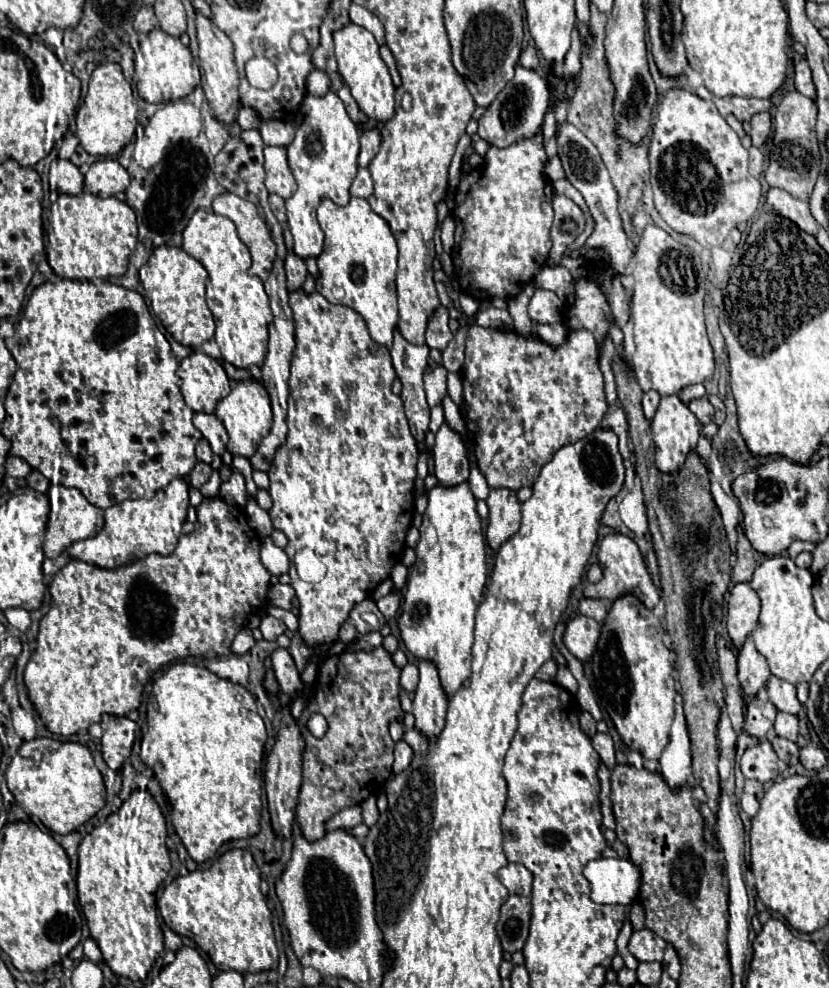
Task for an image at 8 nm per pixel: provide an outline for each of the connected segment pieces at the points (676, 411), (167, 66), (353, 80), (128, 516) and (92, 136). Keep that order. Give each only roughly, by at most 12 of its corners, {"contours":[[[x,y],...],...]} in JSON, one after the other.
{"contours":[[[677,394],[651,420],[655,464],[675,472],[697,446],[701,424]],[[161,28],[141,38],[133,82],[151,104],[199,85],[191,50]],[[333,32],[339,74],[369,120],[395,116],[395,86],[375,36]],[[185,480],[105,510],[71,558],[117,568],[171,554],[189,506]],[[99,64],[77,110],[91,156],[135,136],[137,100],[121,66]]]}

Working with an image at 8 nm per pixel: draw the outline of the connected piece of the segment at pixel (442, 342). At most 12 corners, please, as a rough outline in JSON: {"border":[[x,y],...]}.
{"border":[[439,306],[427,326],[427,346],[443,351],[453,338],[449,310]]}

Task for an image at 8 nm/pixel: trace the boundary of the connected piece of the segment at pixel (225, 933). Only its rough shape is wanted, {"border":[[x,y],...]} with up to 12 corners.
{"border":[[247,850],[175,878],[163,922],[221,970],[277,964]]}

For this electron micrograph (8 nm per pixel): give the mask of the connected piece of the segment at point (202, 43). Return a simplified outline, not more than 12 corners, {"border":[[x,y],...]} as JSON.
{"border":[[199,10],[207,100],[229,124],[239,110],[233,42]]}

